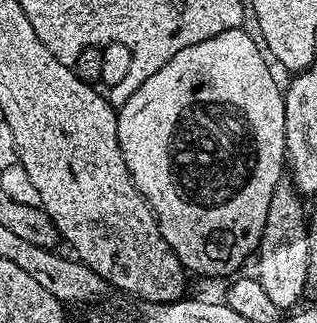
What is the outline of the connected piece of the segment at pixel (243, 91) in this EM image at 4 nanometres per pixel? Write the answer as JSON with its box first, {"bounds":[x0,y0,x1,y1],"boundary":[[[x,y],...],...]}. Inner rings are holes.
{"bounds":[117,28,287,276],"boundary":[[[243,28],[225,30],[216,36],[205,38],[205,42],[197,42],[185,50],[181,50],[151,78],[134,89],[131,97],[118,109],[117,138],[121,146],[121,154],[125,158],[125,166],[137,186],[137,190],[146,198],[147,205],[159,222],[159,229],[165,242],[177,254],[188,273],[200,272],[203,276],[223,276],[243,264],[247,255],[254,253],[259,246],[259,239],[265,230],[265,214],[269,214],[269,198],[273,198],[273,190],[285,176],[287,147],[285,146],[285,102],[284,89],[275,81],[271,73],[272,65],[261,47],[260,41],[247,33]]]}

